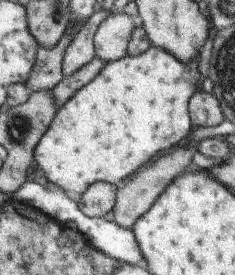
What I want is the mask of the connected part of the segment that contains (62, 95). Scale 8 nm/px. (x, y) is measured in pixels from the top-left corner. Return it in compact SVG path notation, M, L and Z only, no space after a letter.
M95 57L87 66L75 72L75 74L64 77L64 79L51 90L57 106L63 108L65 103L69 102L81 88L89 84L95 76L99 76L99 72L105 68L107 63L105 60Z

